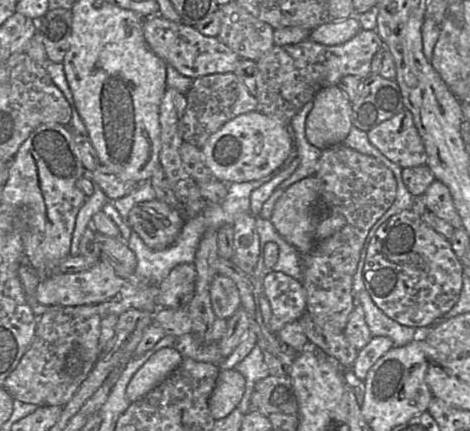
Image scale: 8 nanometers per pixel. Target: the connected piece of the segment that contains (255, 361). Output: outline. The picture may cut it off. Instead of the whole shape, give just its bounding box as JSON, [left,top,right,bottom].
[235,345,269,415]

